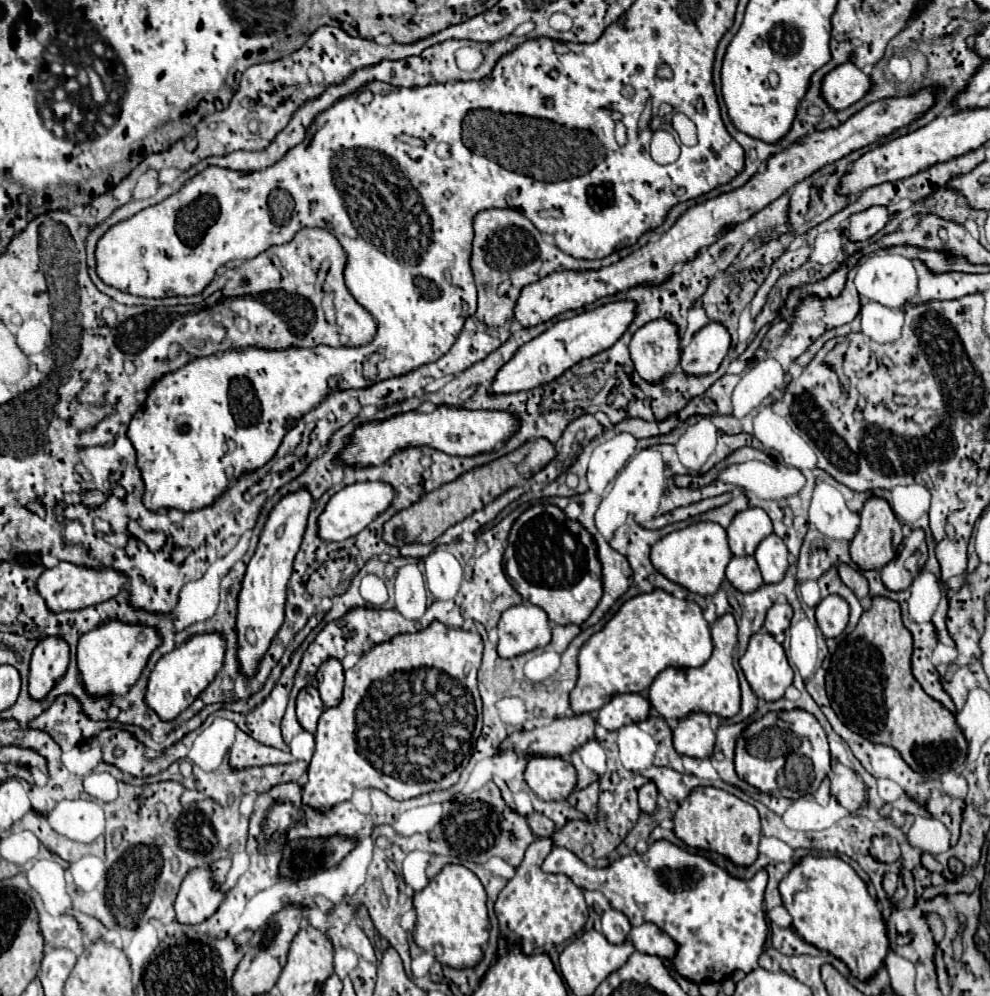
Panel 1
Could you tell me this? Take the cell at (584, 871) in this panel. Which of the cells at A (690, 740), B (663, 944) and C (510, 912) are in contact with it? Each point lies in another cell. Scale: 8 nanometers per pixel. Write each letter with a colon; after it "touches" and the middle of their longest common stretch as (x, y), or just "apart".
A: apart
B: touches (663, 932)
C: touches (559, 874)

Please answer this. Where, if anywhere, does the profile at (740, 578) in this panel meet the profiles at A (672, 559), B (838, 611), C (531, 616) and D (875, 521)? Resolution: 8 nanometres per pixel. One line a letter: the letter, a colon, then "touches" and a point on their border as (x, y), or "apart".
A: touches (726, 567)
B: apart
C: apart
D: apart

